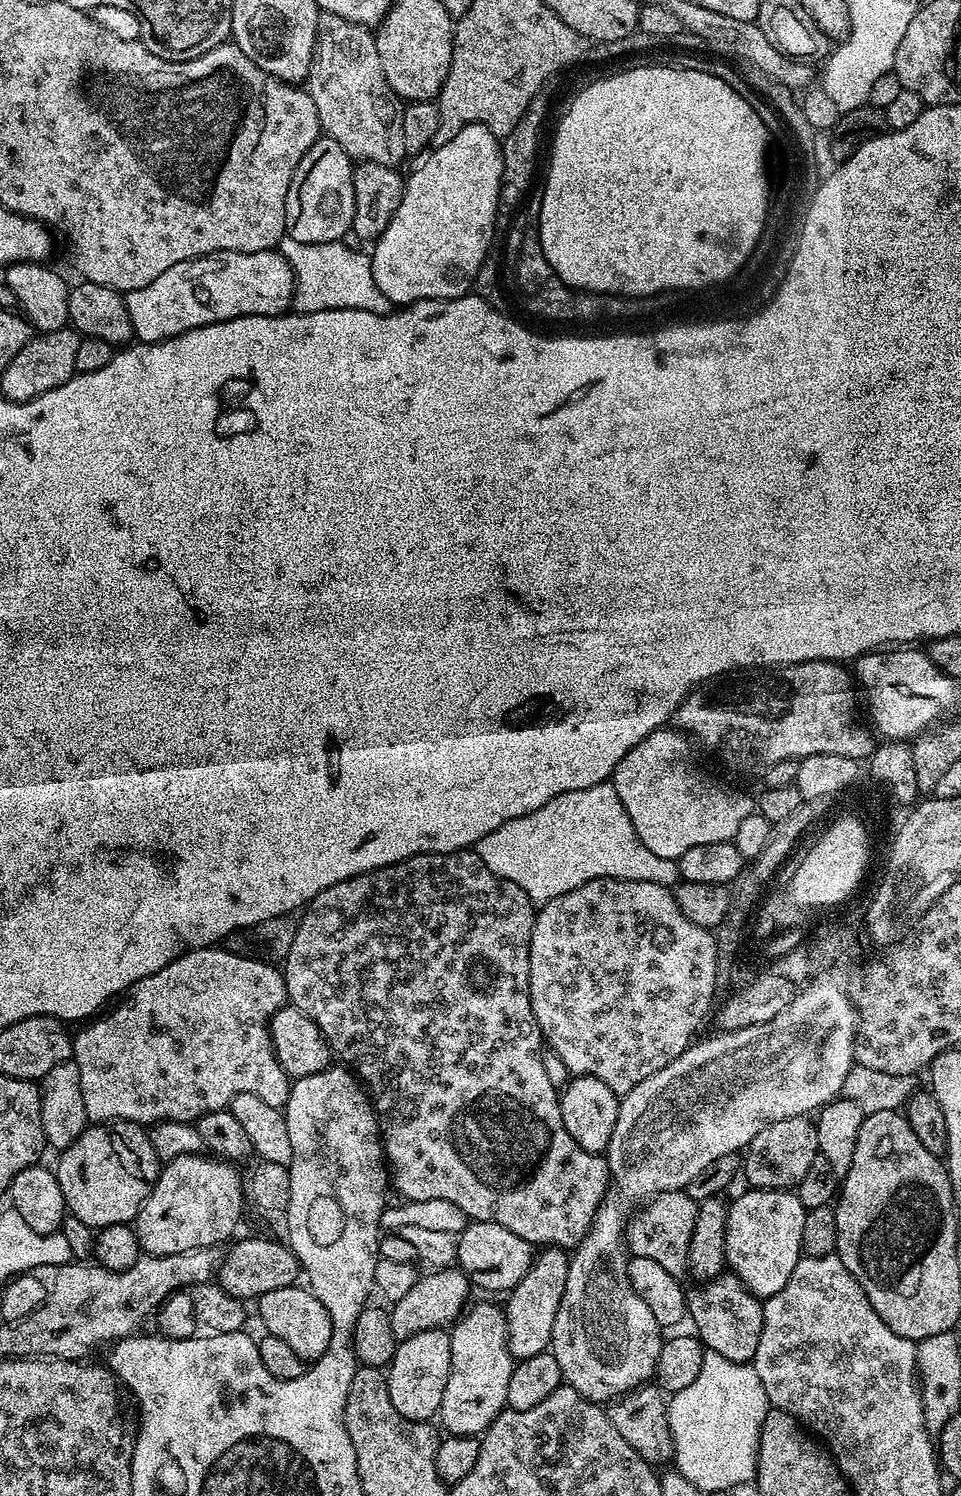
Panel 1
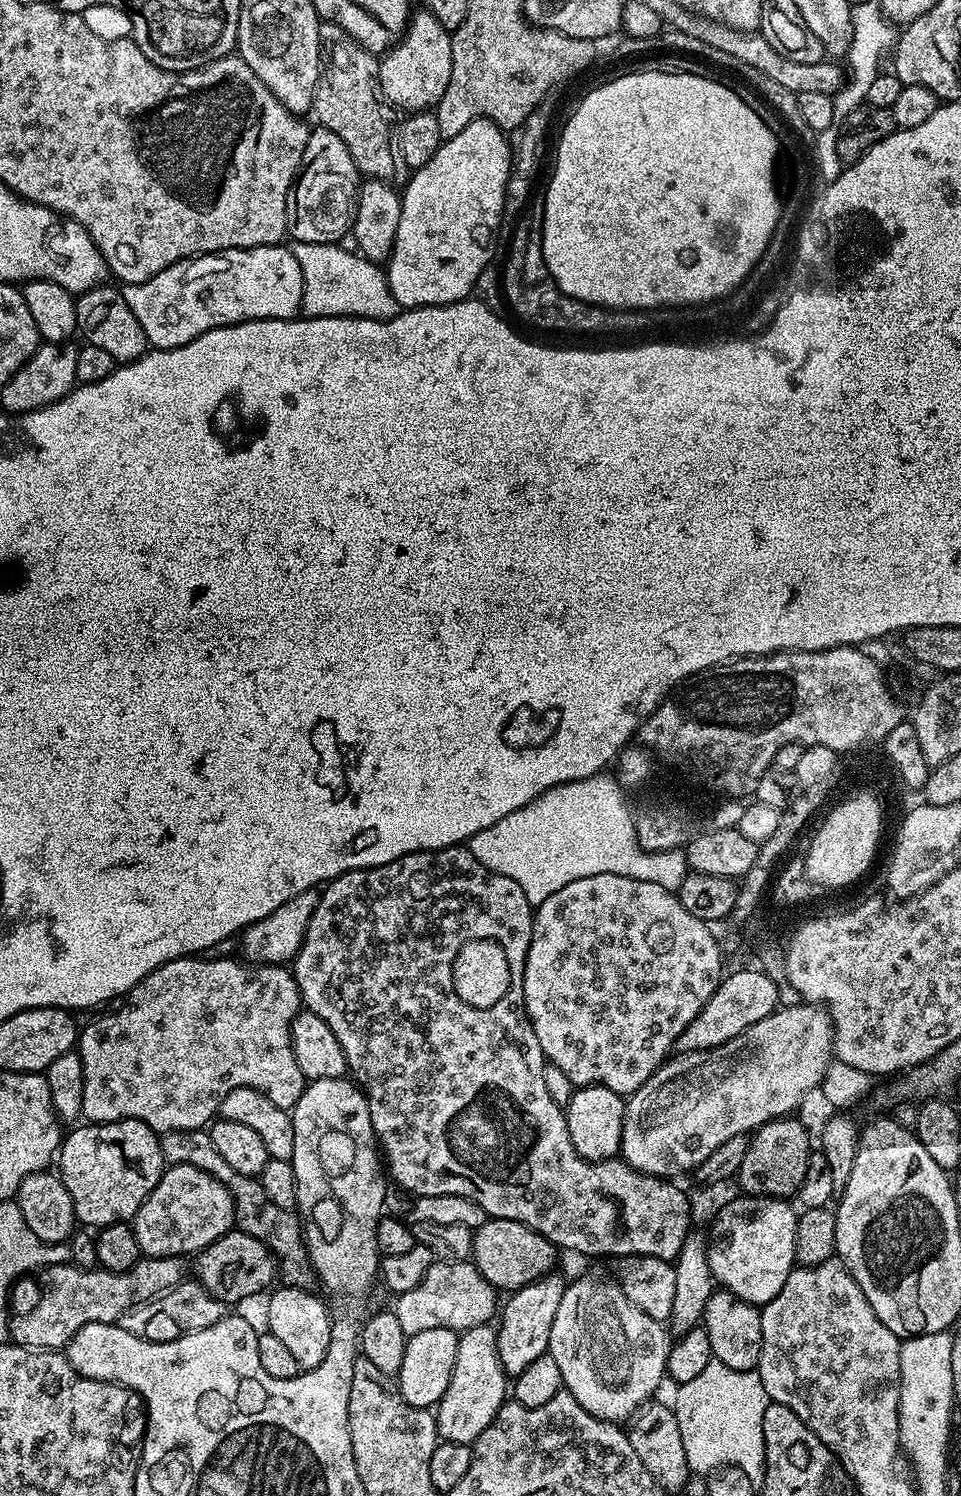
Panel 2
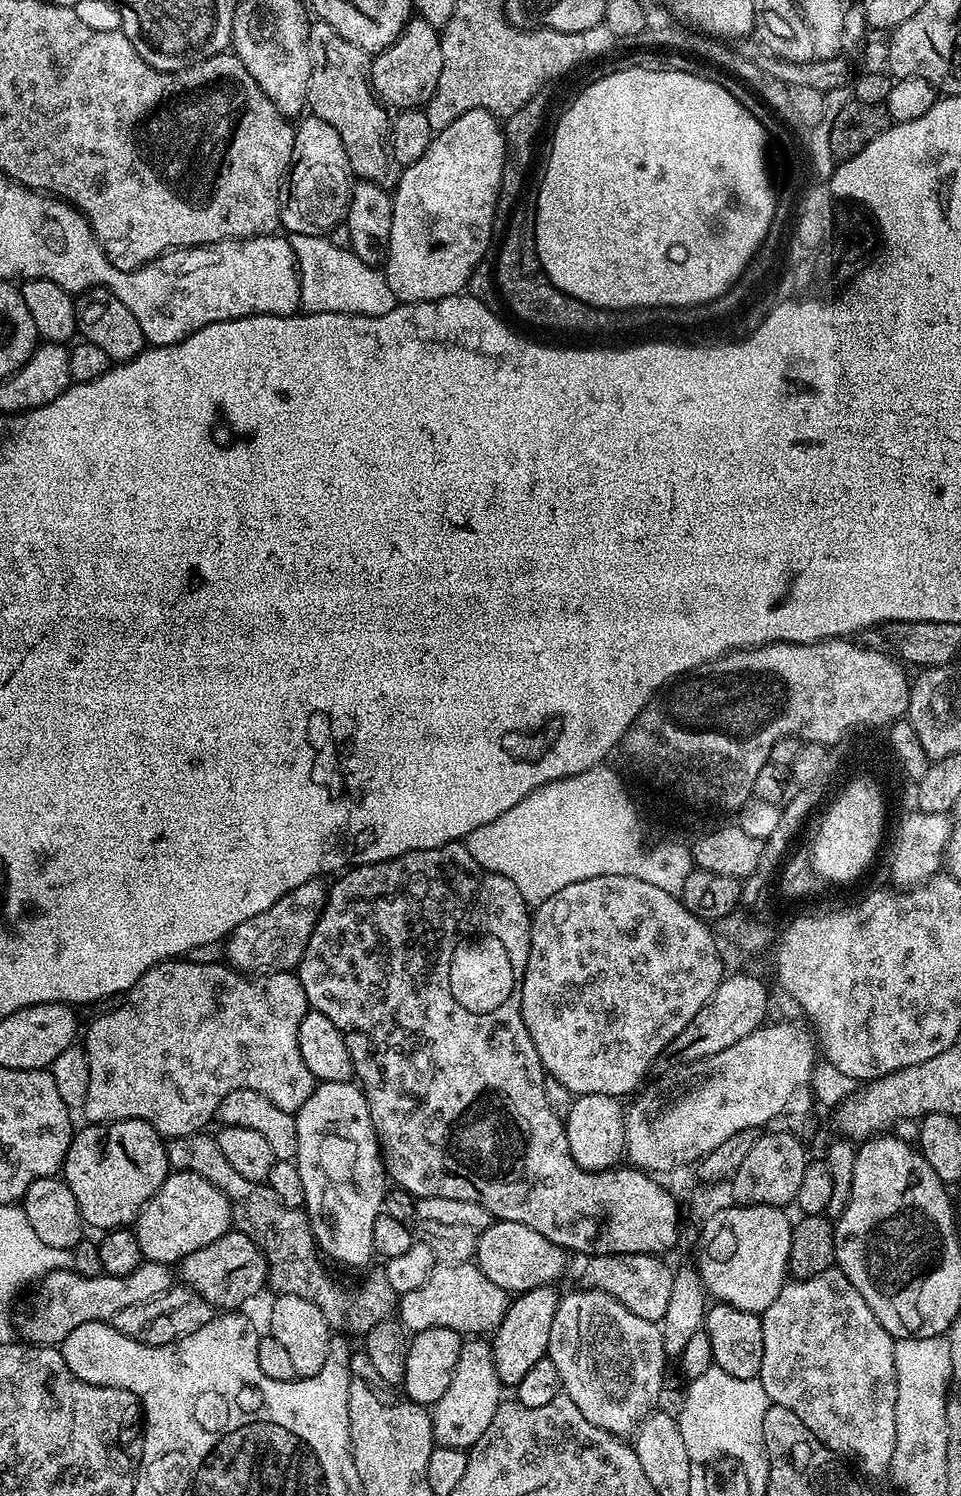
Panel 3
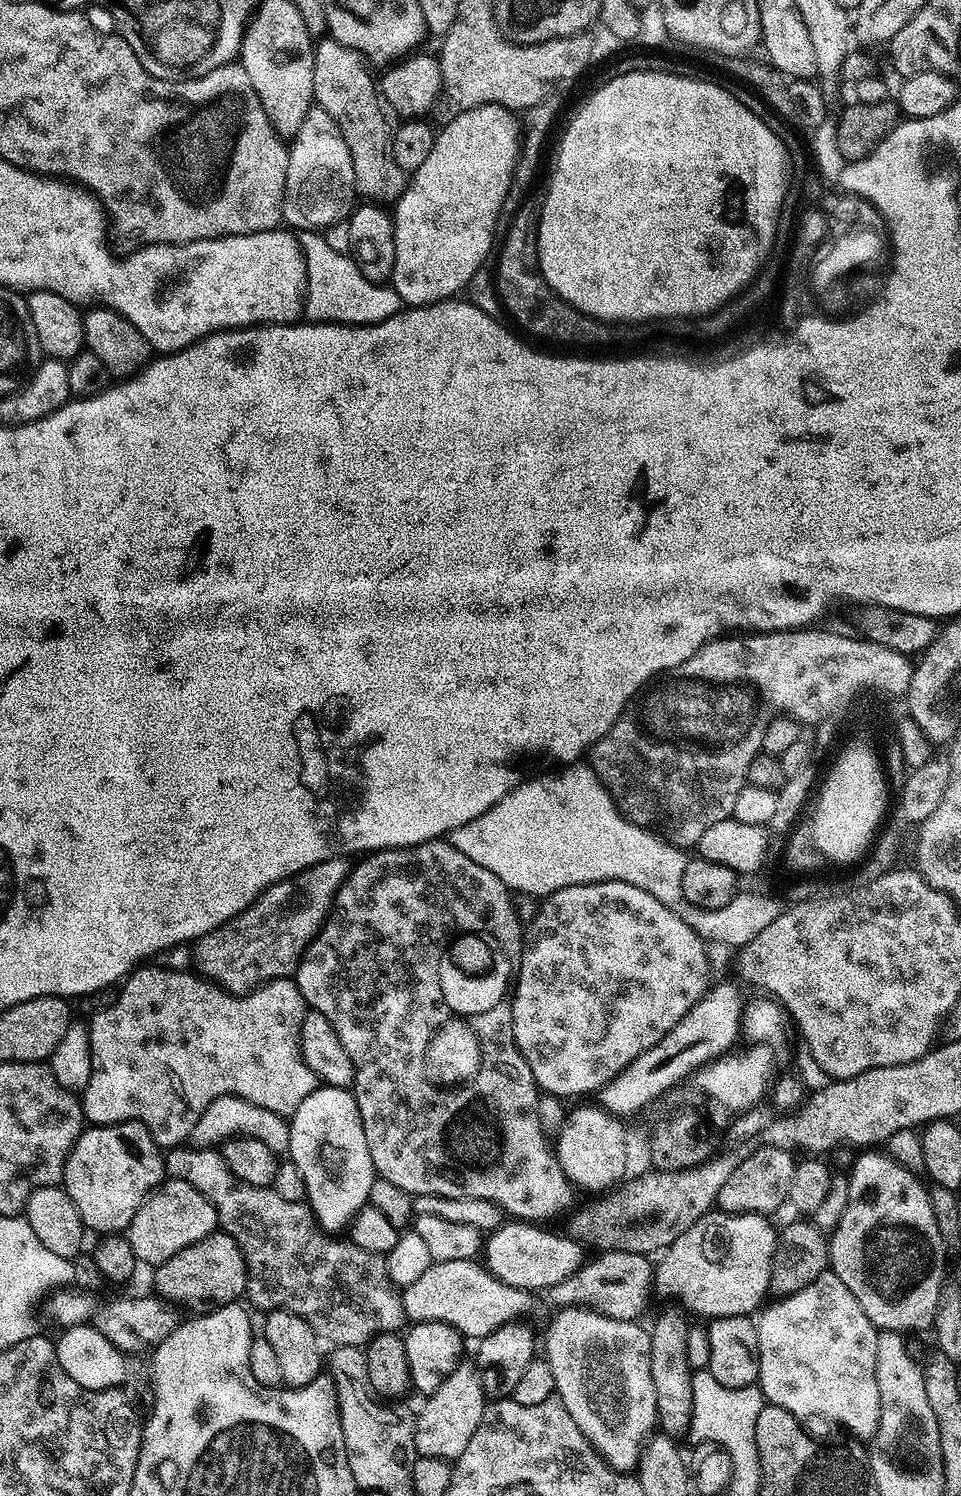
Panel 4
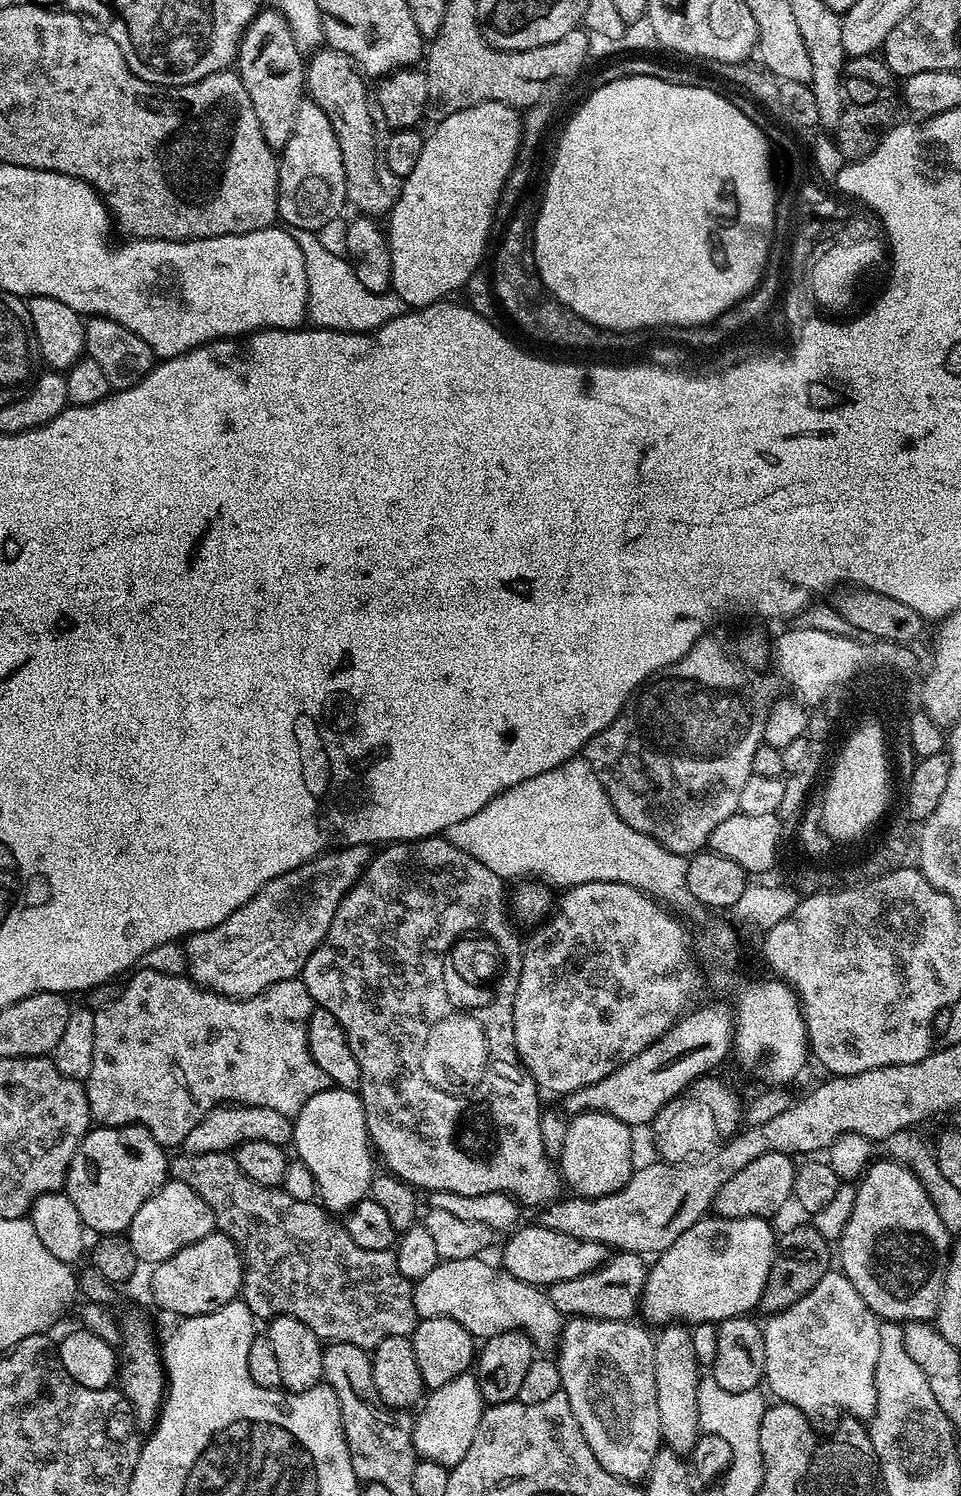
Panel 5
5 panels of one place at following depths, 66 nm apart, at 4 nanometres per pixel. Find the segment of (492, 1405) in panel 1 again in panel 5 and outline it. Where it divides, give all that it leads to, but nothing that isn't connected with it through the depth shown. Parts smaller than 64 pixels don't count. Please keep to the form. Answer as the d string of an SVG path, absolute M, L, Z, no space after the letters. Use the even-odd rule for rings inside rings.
M475 1375L456 1376L441 1388L431 1389L430 1395L419 1409L420 1417L417 1418L416 1424L411 1425L417 1457L438 1462L449 1470L458 1462L462 1462L462 1458L466 1458L466 1450L470 1450L470 1442L474 1442L474 1434L478 1434L485 1407Z

